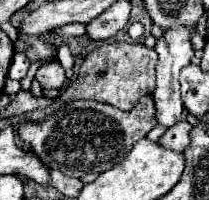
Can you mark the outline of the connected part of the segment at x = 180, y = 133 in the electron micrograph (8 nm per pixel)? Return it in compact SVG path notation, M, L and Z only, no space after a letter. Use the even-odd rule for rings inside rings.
M179 121L171 129L165 131L165 135L159 139L159 143L171 151L181 153L189 145L189 133L191 133L191 125L187 121Z

